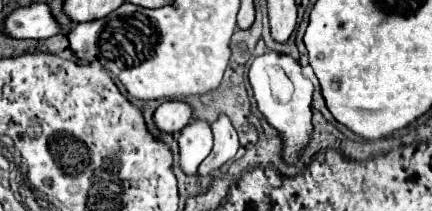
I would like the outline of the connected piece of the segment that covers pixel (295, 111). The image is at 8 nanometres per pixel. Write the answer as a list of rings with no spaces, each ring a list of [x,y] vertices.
[[[266,51],[264,55],[256,57],[250,65],[248,77],[260,113],[284,139],[284,149],[282,149],[284,159],[288,163],[296,163],[312,137],[312,111],[310,111],[312,91],[314,91],[312,83],[304,79],[300,71],[300,63],[296,59],[276,51]]]

